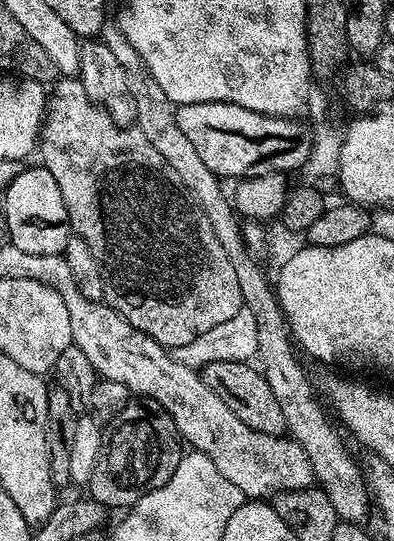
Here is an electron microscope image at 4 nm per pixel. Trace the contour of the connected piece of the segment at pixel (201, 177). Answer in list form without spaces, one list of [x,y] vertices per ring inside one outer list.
[[[113,21],[104,22],[100,33],[100,40],[109,51],[116,56],[117,63],[124,68],[124,76],[127,82],[129,95],[132,95],[136,106],[135,127],[145,135],[149,143],[160,152],[161,157],[169,163],[169,167],[177,172],[187,190],[194,195],[195,202],[209,219],[209,225],[213,227],[214,235],[221,242],[225,255],[229,256],[229,263],[236,272],[237,283],[240,284],[244,306],[251,309],[255,315],[257,350],[256,358],[260,365],[264,379],[272,388],[281,406],[281,413],[286,417],[286,432],[291,440],[305,451],[309,457],[310,466],[313,467],[315,481],[318,482],[323,493],[337,511],[340,520],[361,523],[371,512],[371,496],[366,487],[360,464],[349,457],[340,435],[333,429],[324,409],[314,398],[313,385],[309,381],[306,371],[297,361],[293,351],[293,338],[290,334],[287,318],[275,296],[274,288],[270,280],[266,279],[262,269],[252,258],[252,252],[247,247],[243,237],[240,218],[232,203],[223,191],[222,180],[205,166],[194,150],[193,143],[181,132],[177,125],[175,110],[176,106],[169,99],[165,91],[158,86],[151,72],[145,67],[137,51],[119,25]]]

